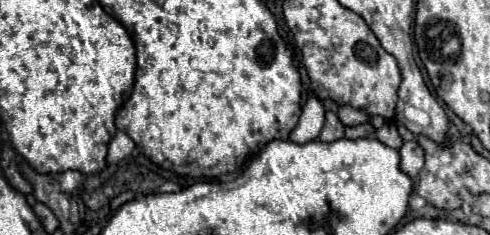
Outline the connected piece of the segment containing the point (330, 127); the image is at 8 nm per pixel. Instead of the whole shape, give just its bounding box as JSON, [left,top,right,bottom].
[319,111,345,141]

